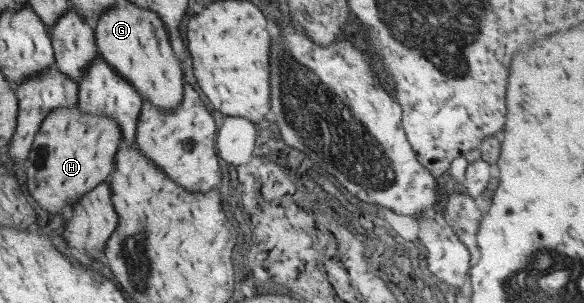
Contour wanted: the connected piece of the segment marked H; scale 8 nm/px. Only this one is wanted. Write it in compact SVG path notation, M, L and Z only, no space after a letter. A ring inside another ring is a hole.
M78 103L75 107L57 107L53 109L41 123L35 135L31 150L26 161L26 187L36 200L36 203L48 215L57 214L63 220L63 215L68 216L69 207L104 181L110 171L115 167L116 152L122 146L123 137L118 122L107 115L90 115L79 110Z

